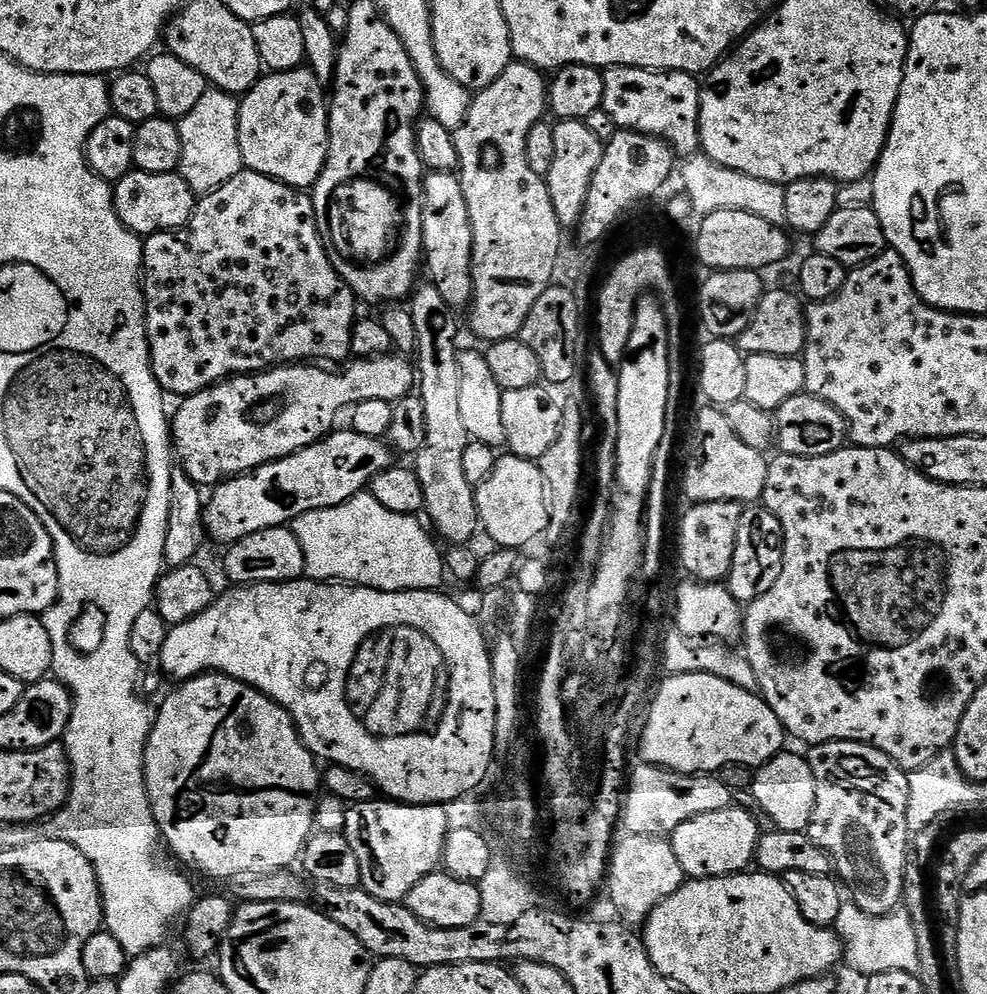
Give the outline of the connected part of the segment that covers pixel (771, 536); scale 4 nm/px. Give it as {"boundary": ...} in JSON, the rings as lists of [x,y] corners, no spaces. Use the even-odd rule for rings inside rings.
{"boundary":[[[745,507],[742,518],[738,522],[734,562],[726,577],[726,586],[730,590],[730,594],[742,606],[747,606],[753,600],[762,598],[762,594],[766,594],[766,590],[770,590],[774,586],[774,582],[778,582],[778,574],[782,574],[783,561],[784,531],[782,522],[778,522],[778,518],[774,518],[774,514],[769,508]]]}

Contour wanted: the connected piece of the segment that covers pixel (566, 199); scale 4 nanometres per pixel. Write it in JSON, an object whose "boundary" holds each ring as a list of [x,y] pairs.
{"boundary":[[[556,120],[554,124],[554,166],[546,177],[550,202],[554,202],[554,214],[558,214],[561,229],[575,229],[584,213],[584,199],[588,196],[594,170],[602,162],[605,141],[599,140],[583,120]]]}

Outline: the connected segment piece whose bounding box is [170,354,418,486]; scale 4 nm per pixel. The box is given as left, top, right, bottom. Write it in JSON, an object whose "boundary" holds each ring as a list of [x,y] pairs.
{"boundary":[[[401,354],[356,358],[343,365],[344,373],[327,372],[324,368],[327,367],[293,362],[247,376],[234,376],[181,399],[180,409],[176,416],[174,412],[170,420],[170,444],[179,467],[190,474],[195,484],[201,486],[215,486],[233,476],[243,476],[245,472],[252,472],[258,466],[286,458],[299,448],[324,439],[337,427],[336,419],[344,407],[347,409],[371,400],[395,402],[409,395],[418,380],[413,361]]]}

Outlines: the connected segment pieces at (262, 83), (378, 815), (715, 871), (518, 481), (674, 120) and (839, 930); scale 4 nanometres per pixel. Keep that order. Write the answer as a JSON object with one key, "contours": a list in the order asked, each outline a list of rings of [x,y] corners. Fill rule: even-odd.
{"contours":[[[[307,66],[289,72],[268,72],[240,100],[238,114],[238,142],[242,146],[242,158],[249,172],[266,174],[291,188],[311,189],[322,174],[322,166],[328,153],[328,110],[326,88]]],[[[387,798],[351,805],[343,833],[358,857],[364,891],[379,900],[400,902],[420,879],[437,871],[450,831],[448,811],[442,804],[402,804]]],[[[733,806],[726,810],[714,810],[714,814],[698,814],[682,822],[670,839],[678,862],[682,862],[685,877],[709,880],[745,871],[755,861],[756,843],[761,835],[762,828],[756,825],[755,818],[746,809]]],[[[504,454],[497,459],[494,470],[486,482],[475,489],[477,514],[483,531],[488,531],[488,536],[493,540],[493,545],[504,550],[521,550],[531,545],[544,533],[548,525],[548,489],[544,486],[544,475],[539,463],[534,460],[527,460],[521,456]]],[[[617,66],[604,72],[603,110],[607,116],[614,118],[617,129],[656,136],[667,142],[677,157],[687,158],[701,151],[701,87],[701,81],[690,72]]],[[[845,902],[842,910],[838,910],[838,918],[834,925],[834,931],[840,938],[842,956],[856,972],[861,972],[861,977],[867,978],[874,974],[882,974],[886,970],[906,970],[919,973],[920,959],[918,958],[918,938],[914,934],[912,919],[907,911],[897,910],[888,912],[885,916],[871,916],[860,909],[857,904]]]]}

